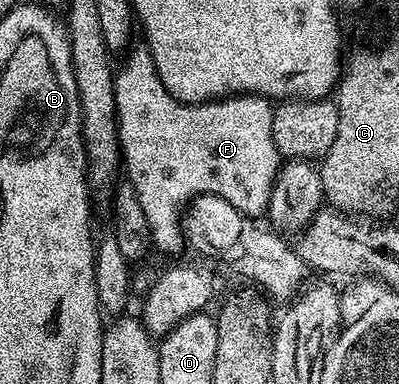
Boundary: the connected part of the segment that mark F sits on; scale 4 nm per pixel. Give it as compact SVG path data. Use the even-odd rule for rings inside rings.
M146 46L134 48L126 53L123 65L118 65L114 73L116 120L121 164L125 170L127 167L126 177L137 190L141 210L145 210L152 245L163 252L175 252L184 247L184 209L199 195L219 195L244 214L266 213L281 167L279 147L273 142L272 101L254 94L232 94L206 100L204 104L186 104L165 90L150 50Z

